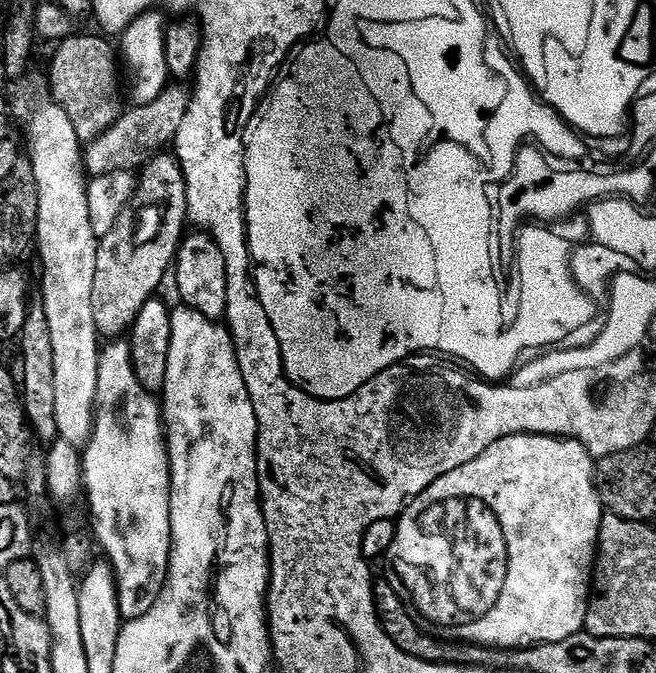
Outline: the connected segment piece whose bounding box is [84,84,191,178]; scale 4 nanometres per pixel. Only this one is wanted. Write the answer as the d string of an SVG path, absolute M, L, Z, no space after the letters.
M172 84L151 104L125 109L107 131L99 133L93 139L94 142L85 145L84 164L87 175L96 178L118 170L130 170L130 154L142 151L150 154L171 145L181 129L190 96L191 89L187 85Z

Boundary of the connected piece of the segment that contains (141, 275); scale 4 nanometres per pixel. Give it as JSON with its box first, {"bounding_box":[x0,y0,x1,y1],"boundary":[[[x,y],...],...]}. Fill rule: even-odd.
{"bounding_box":[94,224,164,337],"boundary":[[[116,224],[111,235],[103,237],[100,241],[100,253],[98,254],[97,274],[94,278],[94,314],[97,316],[99,331],[106,337],[116,336],[119,332],[127,333],[136,320],[136,315],[142,310],[147,300],[153,299],[156,287],[164,276],[164,256],[160,253],[160,244],[147,244],[146,246],[134,246],[124,236],[124,224]]]}

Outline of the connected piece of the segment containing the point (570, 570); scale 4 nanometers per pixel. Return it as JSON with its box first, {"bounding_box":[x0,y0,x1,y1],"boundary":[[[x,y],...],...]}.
{"bounding_box":[413,430,602,650],"boundary":[[[529,430],[500,436],[486,450],[465,460],[468,460],[465,464],[457,463],[450,474],[442,474],[442,478],[422,490],[422,494],[415,496],[413,502],[416,512],[418,508],[430,504],[430,494],[432,498],[440,498],[446,496],[446,488],[456,488],[456,494],[480,494],[484,500],[490,500],[504,520],[508,542],[512,546],[512,576],[504,598],[494,612],[494,622],[482,622],[476,644],[486,648],[519,650],[573,639],[579,633],[576,631],[584,628],[584,615],[588,612],[590,595],[589,568],[600,538],[602,505],[600,495],[596,492],[593,457],[576,440],[545,436],[543,432]]]}

